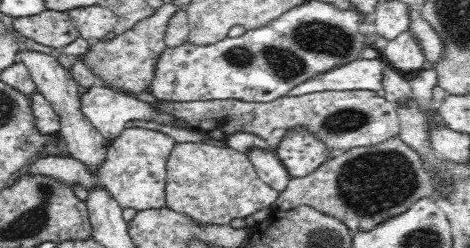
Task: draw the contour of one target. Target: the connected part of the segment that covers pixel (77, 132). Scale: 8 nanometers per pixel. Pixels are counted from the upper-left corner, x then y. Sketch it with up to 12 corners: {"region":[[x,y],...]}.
{"region":[[19,54],[59,113],[70,156],[97,168],[106,139],[81,113],[79,85],[59,60]]}

